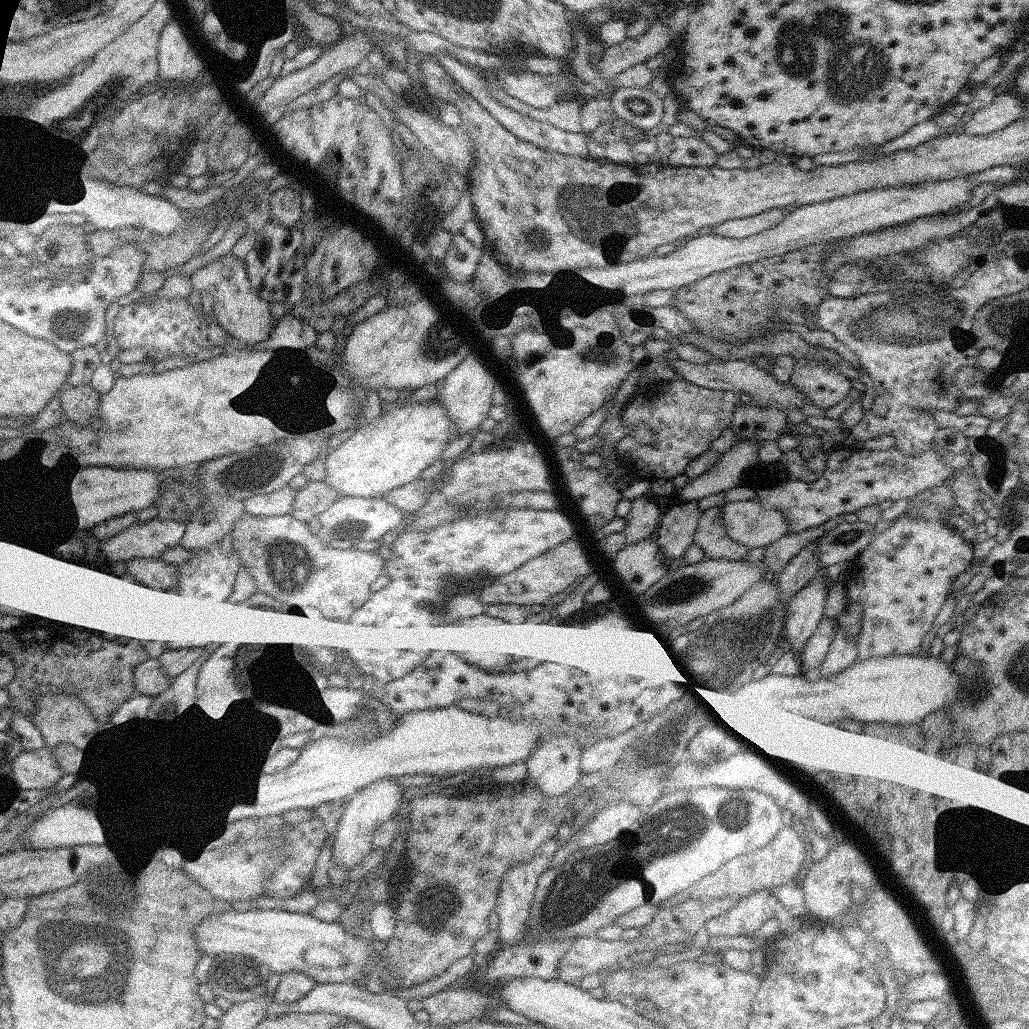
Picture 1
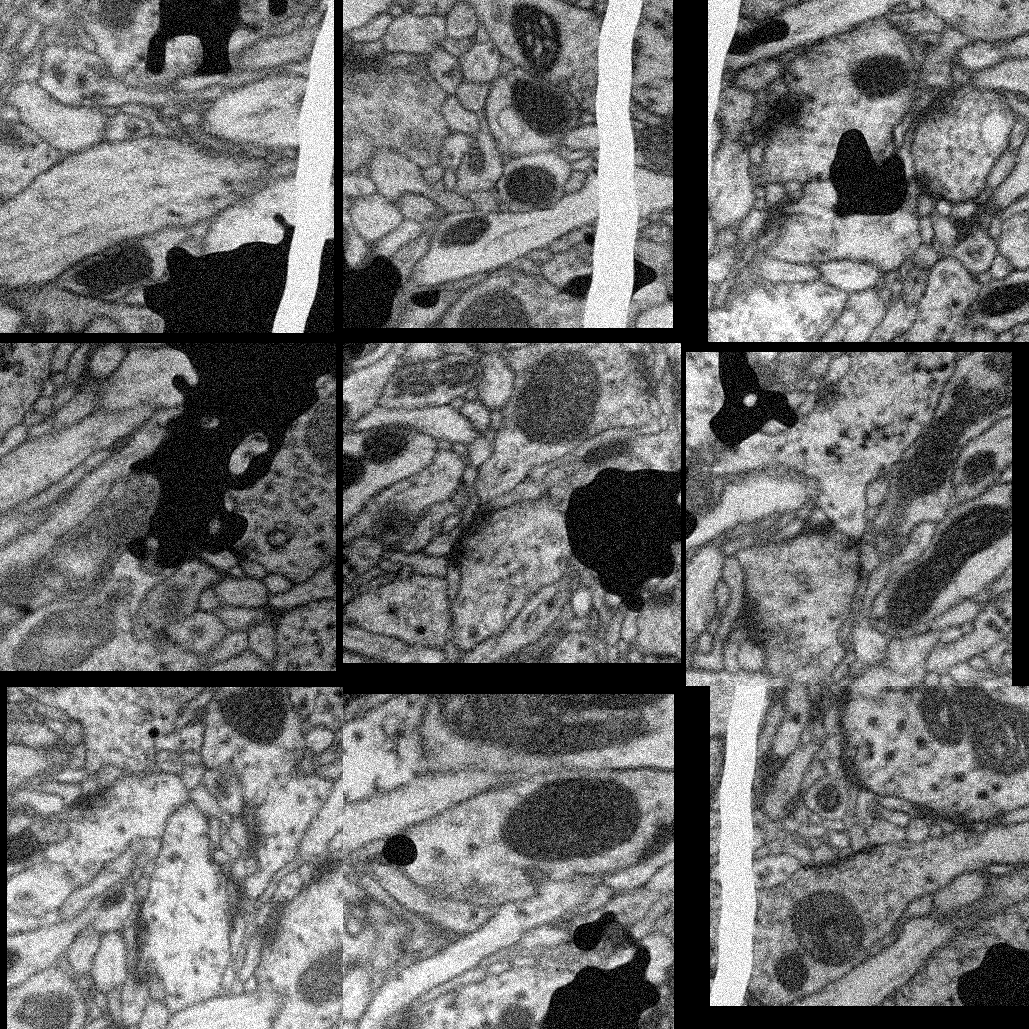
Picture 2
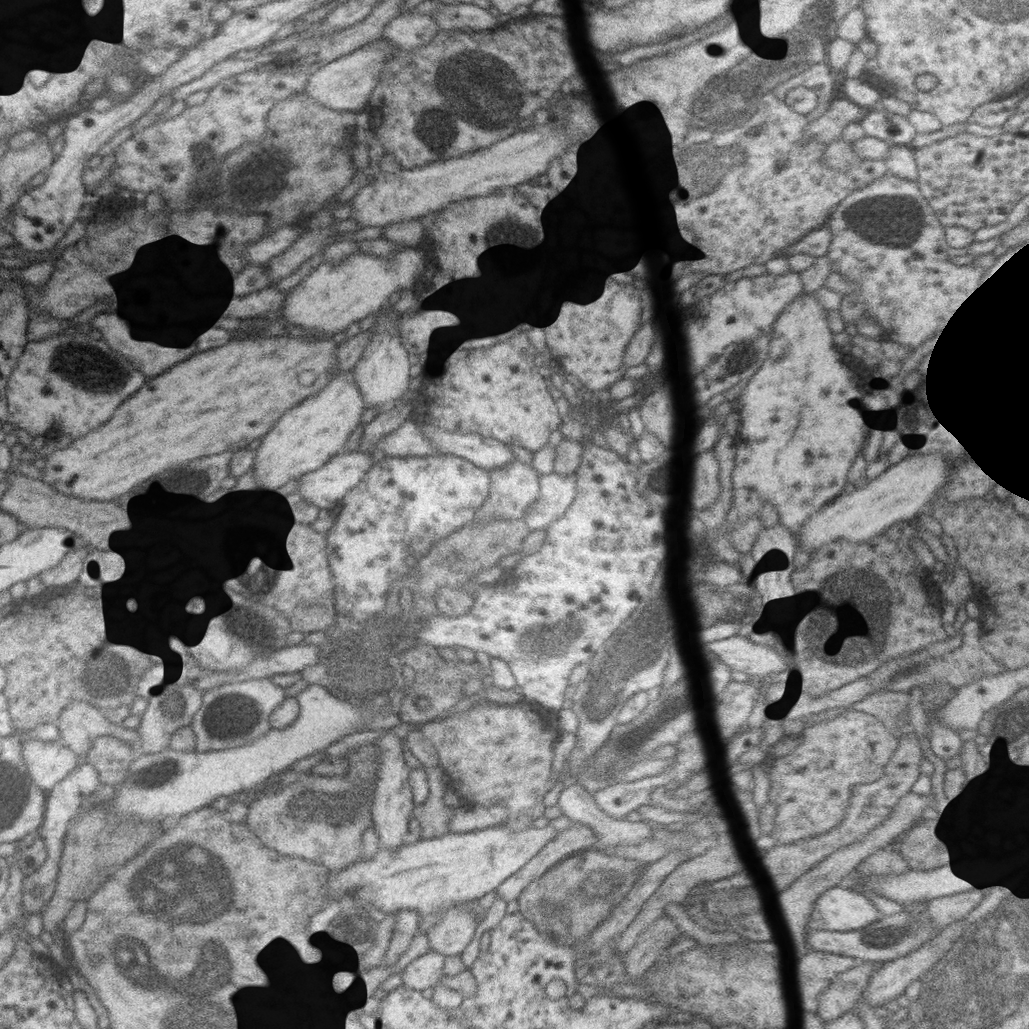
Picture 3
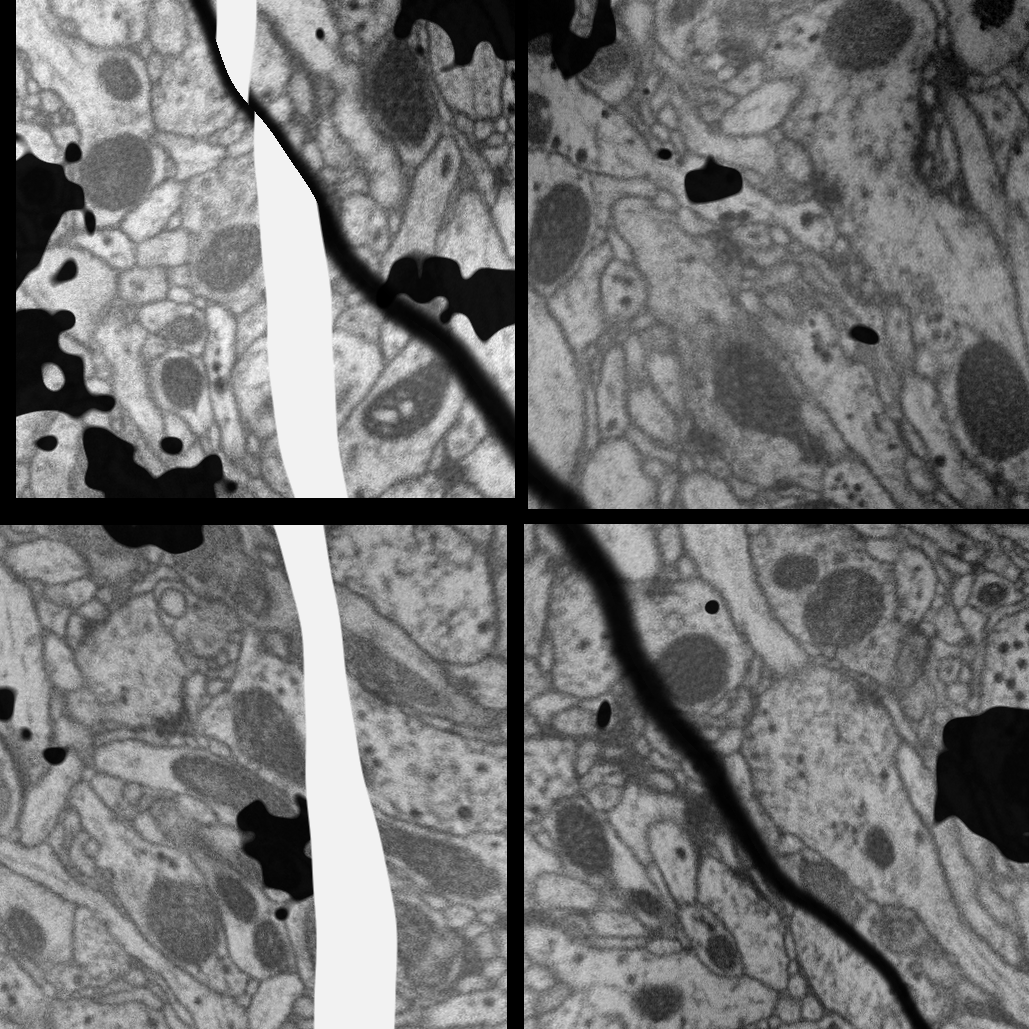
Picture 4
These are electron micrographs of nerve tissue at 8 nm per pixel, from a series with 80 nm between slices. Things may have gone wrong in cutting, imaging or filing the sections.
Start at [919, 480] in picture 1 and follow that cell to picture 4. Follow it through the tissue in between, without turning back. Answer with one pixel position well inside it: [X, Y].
[759, 934]

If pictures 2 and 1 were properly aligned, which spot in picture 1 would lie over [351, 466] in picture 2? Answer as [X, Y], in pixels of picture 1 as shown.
[705, 824]

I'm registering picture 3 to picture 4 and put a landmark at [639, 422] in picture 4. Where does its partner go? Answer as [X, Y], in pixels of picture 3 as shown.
[283, 277]

